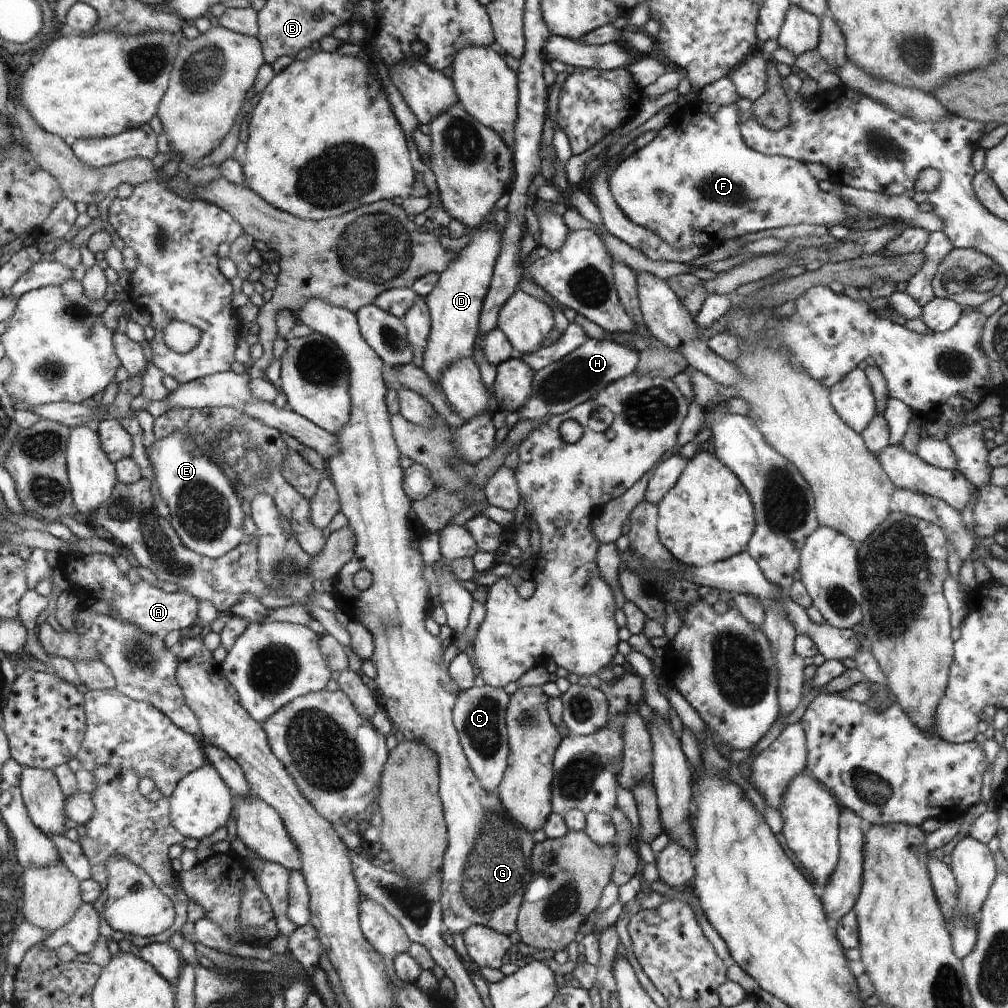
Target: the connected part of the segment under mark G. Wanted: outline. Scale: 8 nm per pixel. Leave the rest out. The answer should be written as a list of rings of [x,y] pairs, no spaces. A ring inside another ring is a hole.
[[[314,297],[311,298],[311,301],[308,302],[304,308],[299,310],[298,323],[306,324],[306,326],[309,326],[314,333],[318,332],[318,334],[324,334],[324,336],[328,336],[328,338],[336,342],[336,344],[340,346],[340,350],[344,352],[344,358],[348,360],[348,368],[350,368],[350,391],[352,398],[351,417],[350,420],[348,420],[348,424],[346,424],[346,426],[344,426],[344,428],[342,428],[342,430],[340,430],[336,435],[336,438],[338,438],[338,450],[342,450],[342,452],[338,452],[338,454],[334,454],[332,458],[326,459],[326,470],[328,472],[328,476],[332,479],[332,482],[335,482],[336,490],[339,491],[340,506],[343,506],[343,508],[340,509],[340,512],[346,516],[348,524],[350,528],[352,528],[354,536],[356,536],[356,548],[354,548],[354,556],[352,556],[352,560],[350,560],[350,562],[346,562],[337,574],[337,576],[342,576],[340,580],[348,580],[348,582],[350,582],[350,588],[336,588],[332,595],[340,610],[348,616],[349,620],[362,624],[362,626],[364,626],[364,628],[366,628],[366,630],[368,630],[372,635],[374,650],[371,660],[377,672],[375,681],[376,684],[378,684],[377,688],[380,688],[380,692],[384,694],[384,702],[381,703],[382,709],[387,713],[394,729],[400,730],[408,742],[411,740],[417,740],[420,744],[424,744],[424,746],[428,746],[428,748],[435,750],[436,754],[439,755],[439,796],[440,798],[444,798],[444,810],[448,810],[448,858],[444,858],[444,866],[441,868],[440,878],[440,904],[443,923],[445,924],[446,930],[449,930],[448,932],[452,934],[463,934],[467,929],[470,929],[472,925],[488,926],[488,928],[492,928],[492,930],[496,930],[496,932],[500,934],[512,934],[512,932],[518,929],[519,908],[520,905],[523,904],[524,897],[526,896],[526,888],[531,882],[531,856],[532,849],[535,848],[535,842],[532,838],[532,833],[528,832],[522,824],[515,822],[514,818],[506,812],[504,804],[500,802],[497,788],[494,788],[492,792],[488,792],[488,790],[484,790],[484,788],[482,788],[480,780],[476,778],[476,774],[472,772],[472,768],[470,768],[470,764],[468,764],[466,752],[460,744],[458,732],[453,724],[452,711],[460,690],[456,682],[450,678],[450,674],[448,674],[448,666],[442,662],[442,652],[444,652],[444,650],[442,650],[442,642],[440,642],[440,638],[432,636],[432,634],[428,634],[428,630],[424,628],[424,620],[426,620],[428,604],[430,604],[430,602],[428,602],[428,598],[430,598],[430,596],[428,596],[428,582],[426,582],[426,578],[424,578],[424,564],[422,564],[422,558],[420,558],[420,550],[418,550],[418,546],[414,546],[414,544],[412,544],[414,528],[412,528],[412,524],[408,522],[408,514],[410,514],[410,510],[413,508],[412,504],[410,504],[410,500],[408,500],[408,495],[404,494],[405,490],[402,490],[402,468],[400,468],[400,458],[398,458],[398,450],[396,450],[396,444],[394,444],[395,437],[394,431],[391,427],[390,408],[387,406],[387,393],[390,392],[390,390],[387,388],[387,383],[385,383],[383,379],[383,368],[386,365],[384,364],[383,359],[375,353],[375,350],[372,350],[372,347],[368,346],[363,334],[360,334],[358,315],[352,311],[340,308],[339,306],[332,306],[332,304],[324,302],[324,300]],[[360,570],[368,570],[368,572],[372,574],[372,586],[363,591],[358,590],[356,586],[354,586],[354,575]]]

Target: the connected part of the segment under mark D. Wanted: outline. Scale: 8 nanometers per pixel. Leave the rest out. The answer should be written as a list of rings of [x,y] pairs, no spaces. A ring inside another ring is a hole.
[[[495,223],[472,232],[472,238],[465,248],[456,256],[456,262],[440,273],[440,280],[434,290],[425,296],[426,306],[430,312],[431,329],[422,354],[422,370],[440,386],[442,374],[454,362],[463,358],[472,358],[475,353],[479,334],[479,318],[482,316],[483,304],[490,292],[495,265],[502,250],[502,228]]]

